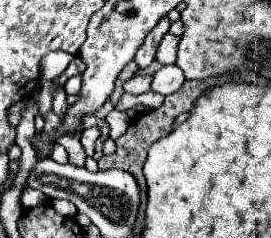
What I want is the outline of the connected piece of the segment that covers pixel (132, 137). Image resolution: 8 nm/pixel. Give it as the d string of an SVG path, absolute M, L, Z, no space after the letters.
M211 77L211 79L203 79L203 81L185 81L179 91L175 91L175 93L171 93L171 95L165 97L165 101L163 101L161 107L151 109L151 111L147 111L147 113L143 113L143 115L139 115L139 117L135 117L135 119L131 121L127 133L125 133L121 139L115 141L117 151L115 151L113 155L103 155L103 157L99 159L99 169L101 169L101 171L105 171L105 169L125 169L125 171L133 173L135 179L137 179L137 183L139 183L139 187L141 187L141 195L143 195L143 193L147 195L147 183L145 183L145 175L143 175L143 163L145 163L145 159L147 159L147 149L149 149L157 139L161 139L161 137L165 137L165 135L171 133L175 117L181 115L181 113L187 113L187 111L193 107L195 99L197 99L209 85L217 85L217 83L223 83L223 81L225 81L225 79L213 79L213 77Z

